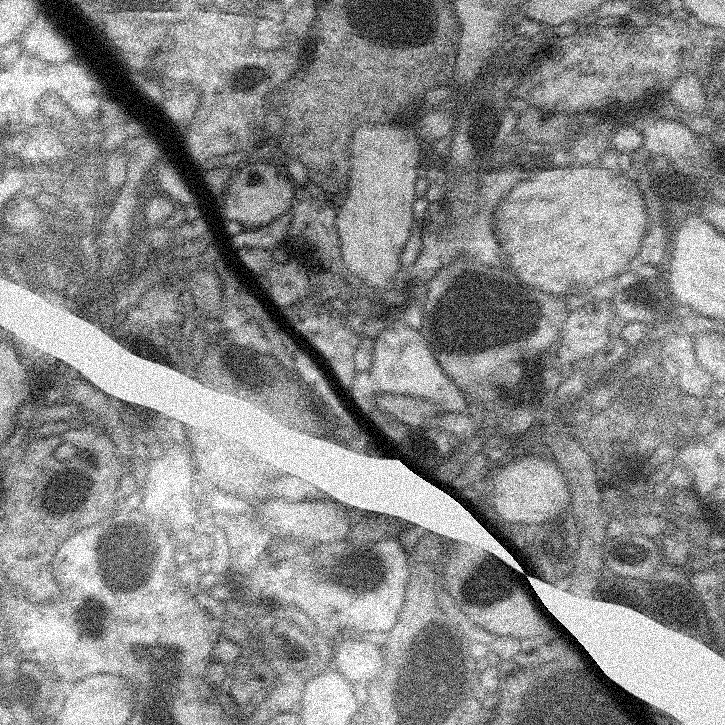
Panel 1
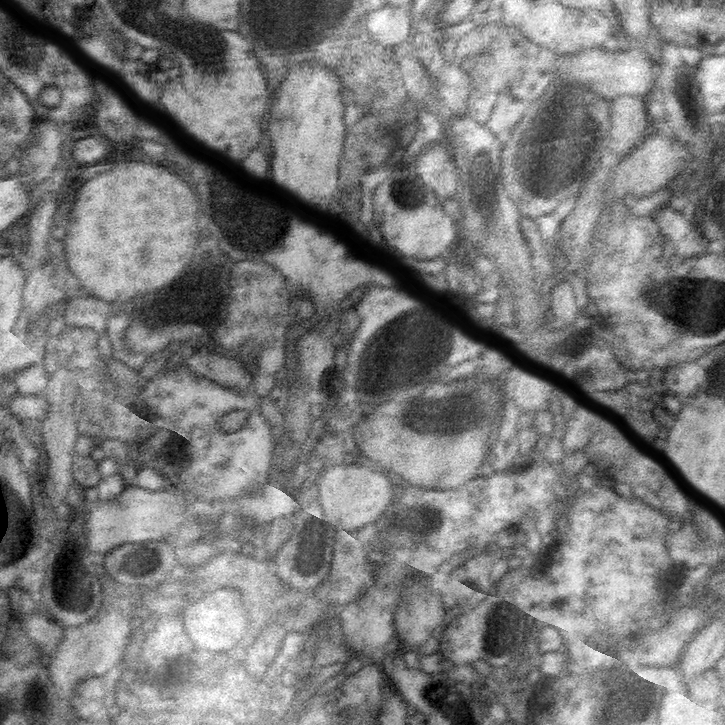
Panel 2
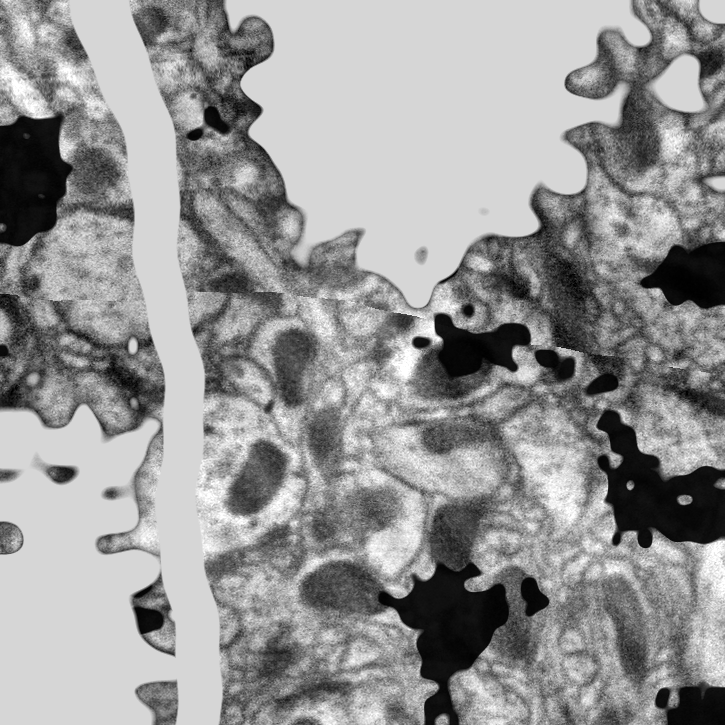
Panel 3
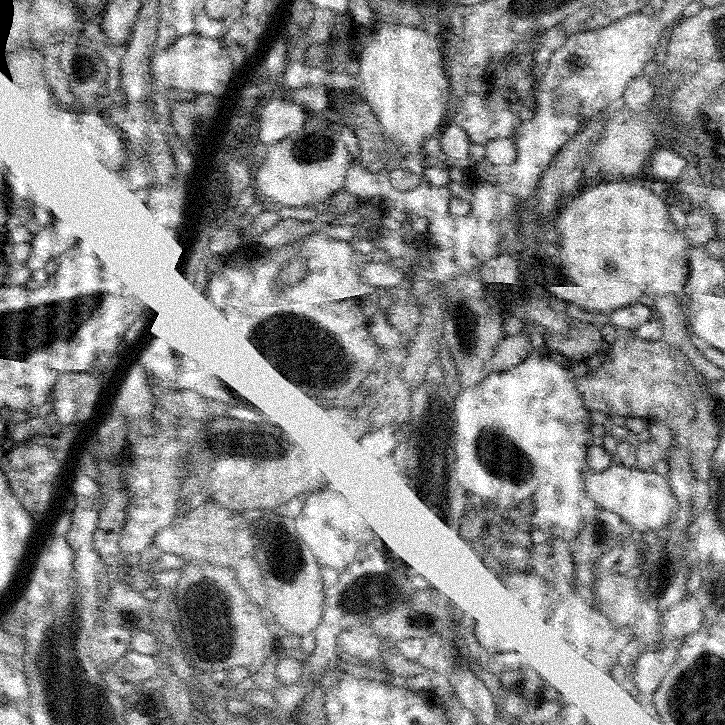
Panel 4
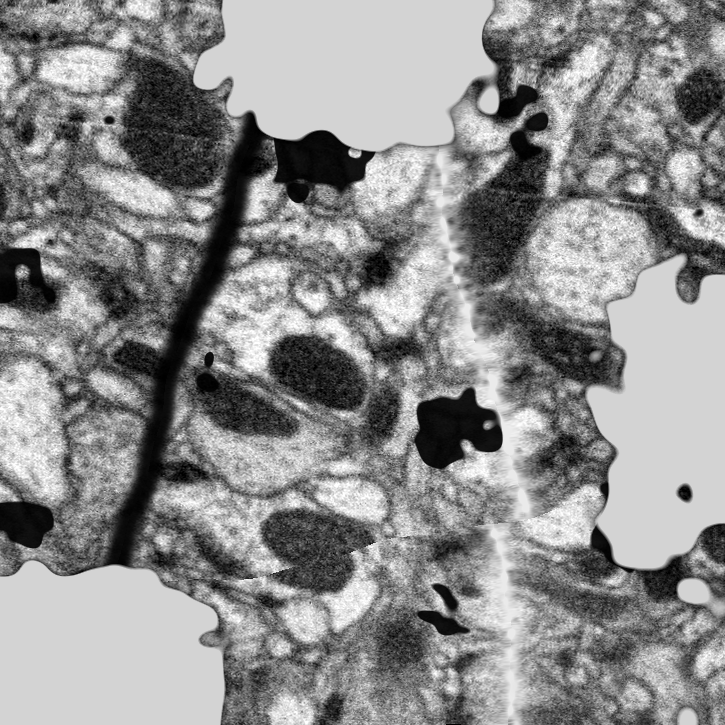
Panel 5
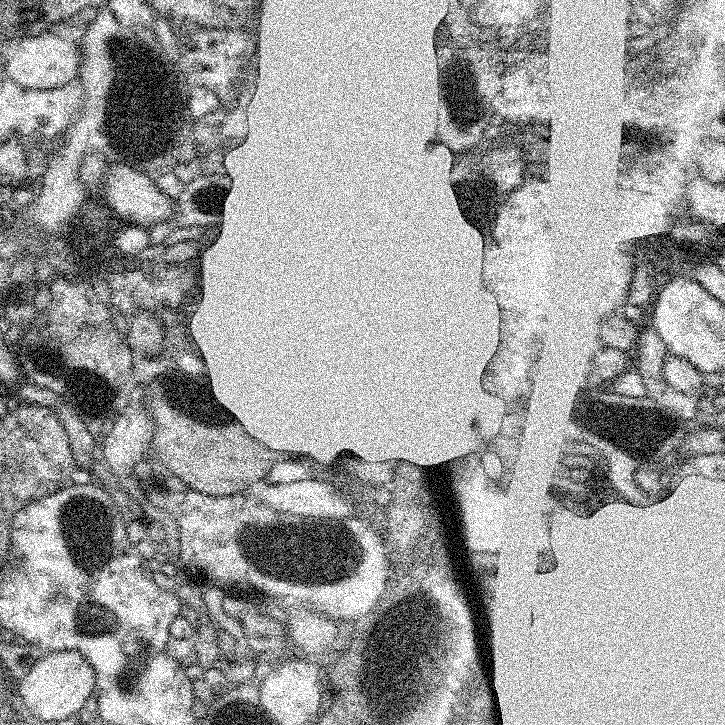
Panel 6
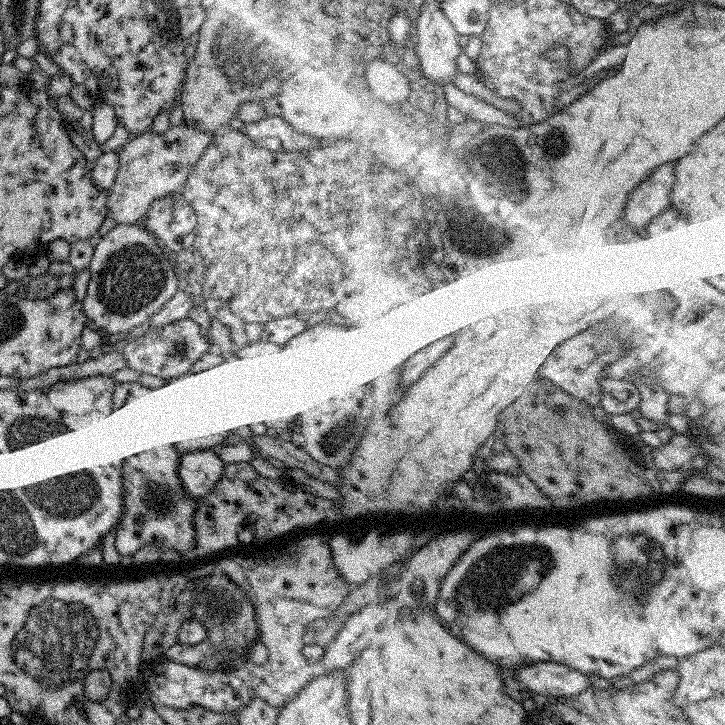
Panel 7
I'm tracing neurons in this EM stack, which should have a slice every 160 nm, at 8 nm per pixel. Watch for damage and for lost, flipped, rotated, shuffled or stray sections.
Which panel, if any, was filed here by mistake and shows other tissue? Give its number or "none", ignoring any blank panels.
7

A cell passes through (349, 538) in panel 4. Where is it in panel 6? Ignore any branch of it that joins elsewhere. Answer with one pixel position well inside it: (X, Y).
(314, 499)

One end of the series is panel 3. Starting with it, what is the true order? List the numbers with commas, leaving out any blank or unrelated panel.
3, 4, 2, 5, 6, 1

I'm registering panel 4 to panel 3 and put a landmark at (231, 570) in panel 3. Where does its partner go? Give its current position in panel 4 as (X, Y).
(522, 549)

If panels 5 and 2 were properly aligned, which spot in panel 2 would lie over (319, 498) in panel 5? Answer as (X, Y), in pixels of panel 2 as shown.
(395, 492)

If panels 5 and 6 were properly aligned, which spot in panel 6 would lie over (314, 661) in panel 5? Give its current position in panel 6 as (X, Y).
(313, 657)

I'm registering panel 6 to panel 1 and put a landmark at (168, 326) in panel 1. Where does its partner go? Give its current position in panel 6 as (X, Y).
(95, 350)

